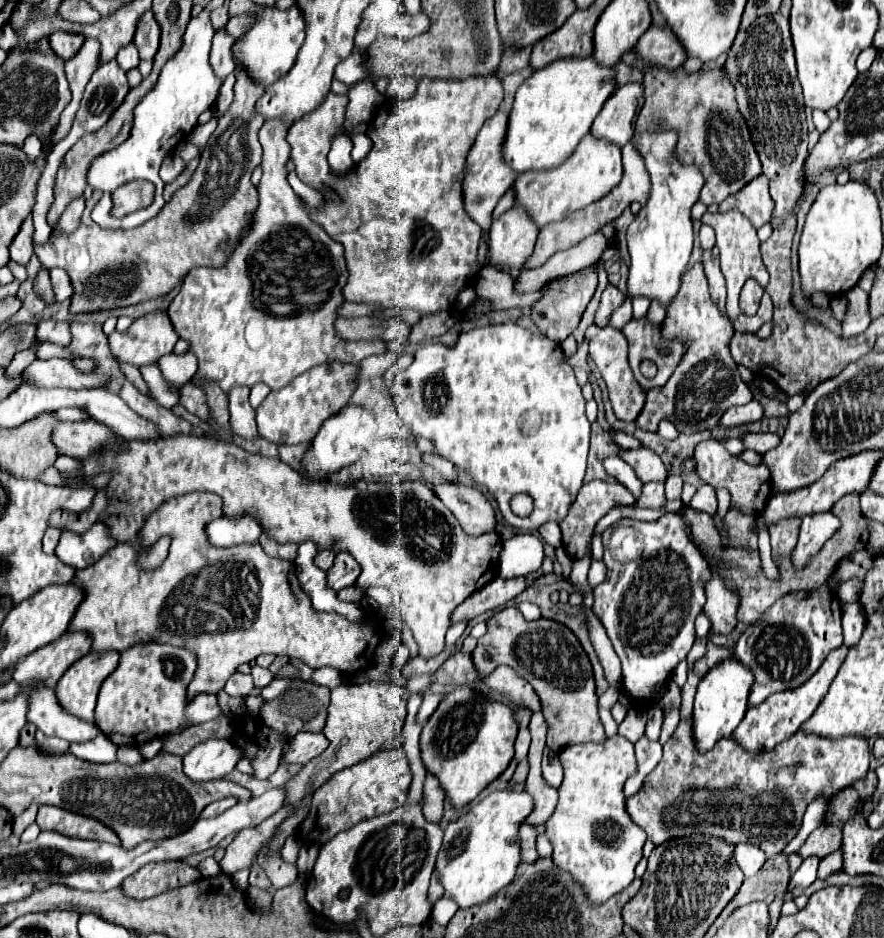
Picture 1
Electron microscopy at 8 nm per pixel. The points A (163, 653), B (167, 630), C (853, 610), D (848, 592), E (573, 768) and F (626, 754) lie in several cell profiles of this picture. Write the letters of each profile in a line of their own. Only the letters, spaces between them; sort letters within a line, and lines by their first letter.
A
B
C
D
E F

